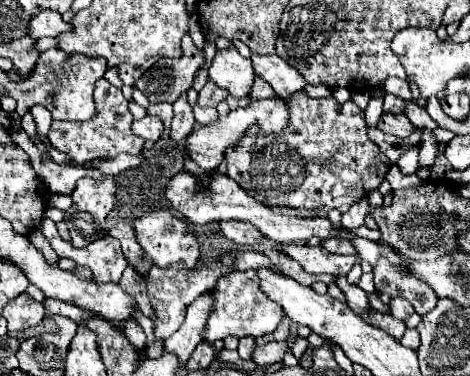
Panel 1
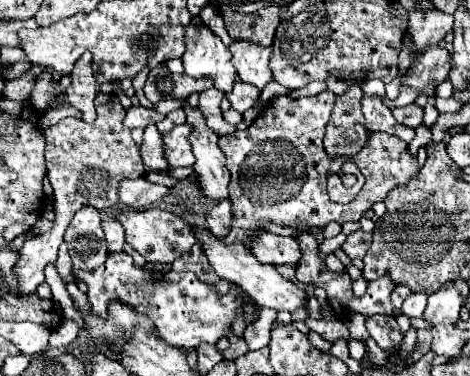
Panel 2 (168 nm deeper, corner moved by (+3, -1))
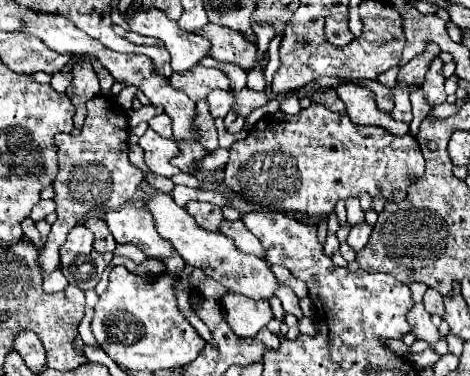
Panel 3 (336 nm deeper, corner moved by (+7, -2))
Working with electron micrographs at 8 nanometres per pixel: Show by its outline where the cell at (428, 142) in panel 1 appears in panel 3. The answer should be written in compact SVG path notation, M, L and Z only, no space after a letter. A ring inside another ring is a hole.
M436 56L436 60L430 64L430 70L426 72L426 80L422 84L422 92L424 98L430 106L442 104L446 100L446 92L444 92L444 76L440 74L442 70L442 60Z

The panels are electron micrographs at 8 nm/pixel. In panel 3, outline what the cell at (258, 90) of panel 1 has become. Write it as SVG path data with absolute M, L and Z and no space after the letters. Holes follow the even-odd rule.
M214 90L212 94L208 94L208 104L210 104L210 112L214 118L224 118L234 104L234 92L230 90Z

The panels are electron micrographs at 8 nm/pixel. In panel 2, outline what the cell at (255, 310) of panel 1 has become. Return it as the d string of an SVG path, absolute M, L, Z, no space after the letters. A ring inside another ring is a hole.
M124 251L110 253L106 263L94 271L74 271L74 275L88 283L88 299L98 317L106 319L108 303L120 301L136 313L152 319L156 335L162 341L182 349L196 349L200 343L216 343L220 337L228 335L234 315L242 313L242 305L252 303L252 299L248 299L236 285L226 295L218 295L210 285L198 281L194 273L140 269Z

